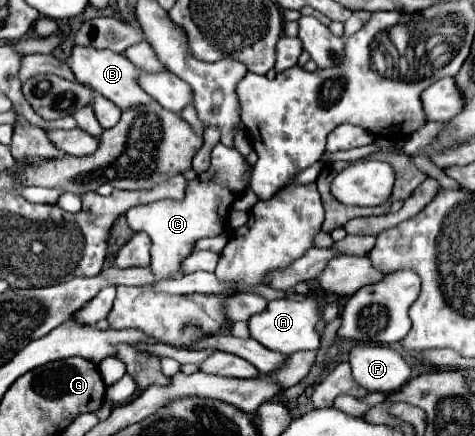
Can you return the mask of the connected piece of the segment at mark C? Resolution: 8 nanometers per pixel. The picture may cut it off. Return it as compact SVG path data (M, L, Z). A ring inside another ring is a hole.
M216 144L212 150L212 166L204 174L196 176L188 188L186 198L180 202L160 200L148 206L138 206L126 212L128 226L134 232L146 232L152 238L152 272L158 280L172 280L180 268L180 260L190 254L194 240L204 236L216 236L226 226L226 210L232 202L246 190L242 180L248 166L244 164L240 152L236 148L226 148L224 144Z

